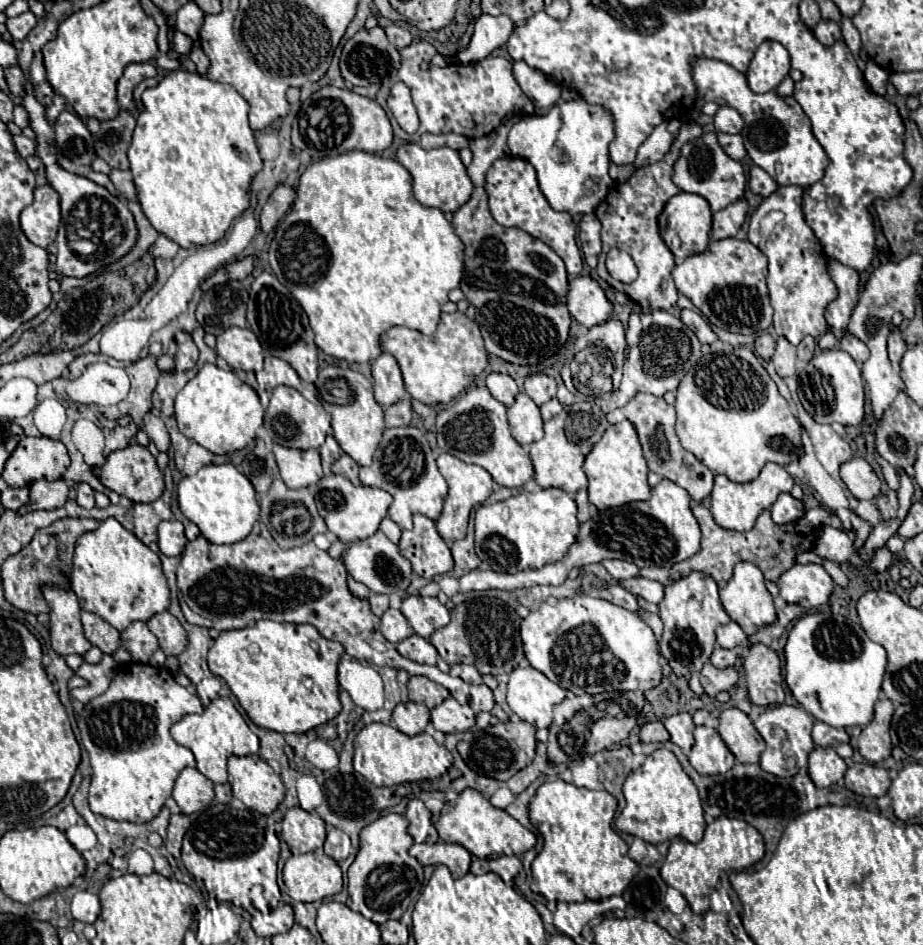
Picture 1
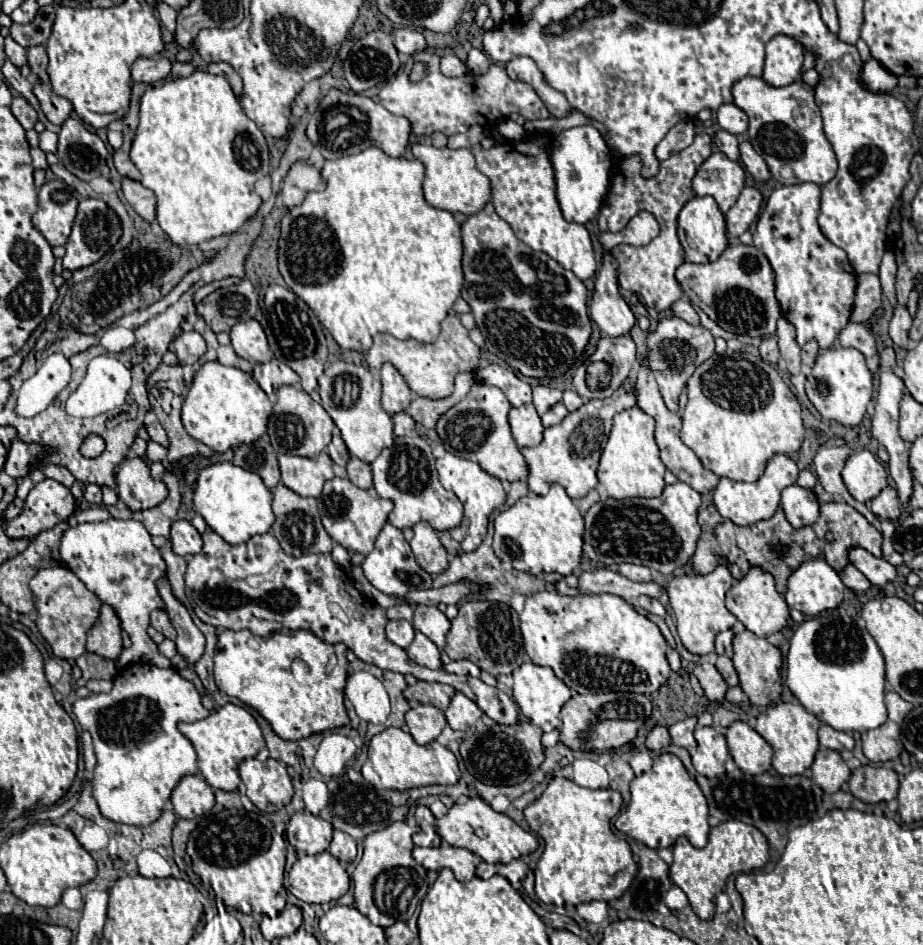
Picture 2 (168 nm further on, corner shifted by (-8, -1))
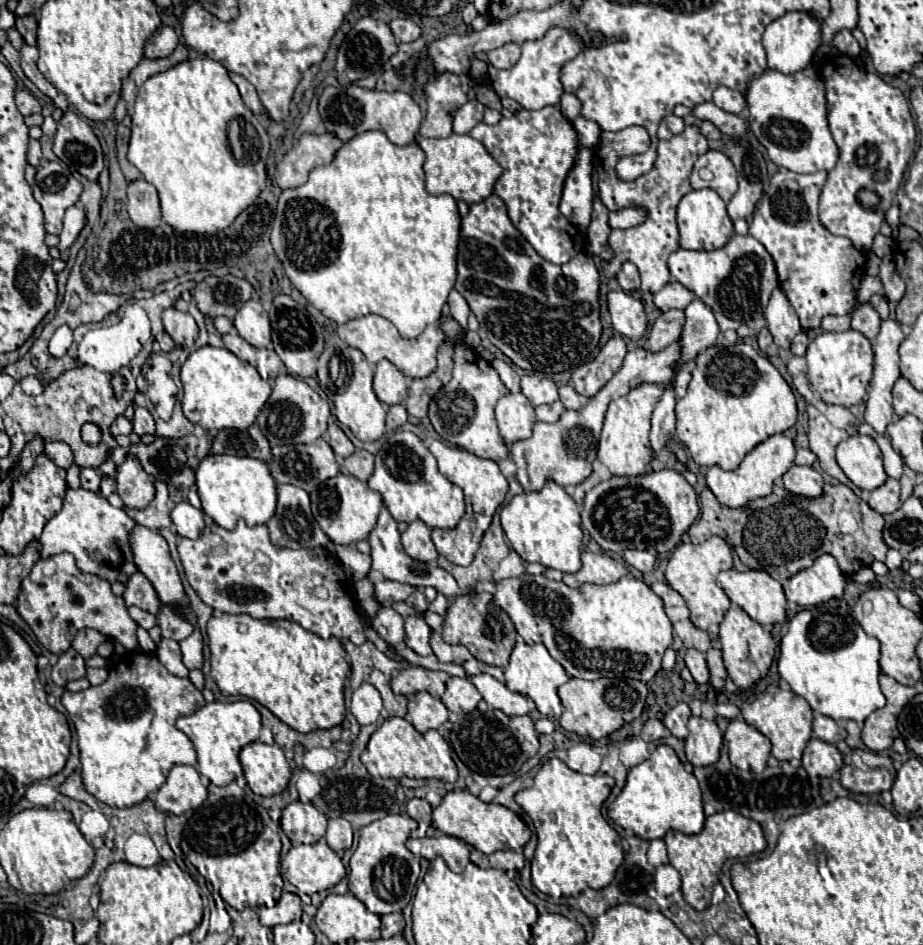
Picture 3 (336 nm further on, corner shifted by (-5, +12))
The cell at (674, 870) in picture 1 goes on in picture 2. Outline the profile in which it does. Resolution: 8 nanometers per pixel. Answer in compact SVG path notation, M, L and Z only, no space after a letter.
M727 820L715 828L711 828L709 842L705 848L695 848L687 838L679 838L673 844L673 864L671 864L671 880L679 886L693 906L695 914L703 920L709 920L715 914L715 896L723 890L725 880L731 874L751 872L755 868L763 868L769 860L769 844L767 838L749 824L739 820Z

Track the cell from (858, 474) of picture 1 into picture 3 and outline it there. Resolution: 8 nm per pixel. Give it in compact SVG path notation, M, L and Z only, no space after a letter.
M854 435L836 447L836 459L846 477L860 489L876 489L888 475L882 465L882 453L868 435Z

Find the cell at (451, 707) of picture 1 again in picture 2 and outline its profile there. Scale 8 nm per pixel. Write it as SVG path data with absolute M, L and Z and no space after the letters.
M457 692L453 696L449 708L445 710L445 716L447 716L447 724L453 730L469 730L483 716L483 712L481 712L481 708L473 700L469 700L461 692Z

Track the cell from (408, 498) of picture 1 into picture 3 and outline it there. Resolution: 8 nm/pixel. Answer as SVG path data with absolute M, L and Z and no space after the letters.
M394 431L376 453L376 469L368 481L372 491L378 491L396 521L412 523L420 519L430 529L454 529L464 515L462 489L452 485L436 465L428 447L408 431Z

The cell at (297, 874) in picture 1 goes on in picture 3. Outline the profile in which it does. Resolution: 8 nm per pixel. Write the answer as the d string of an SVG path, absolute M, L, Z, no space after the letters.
M322 839L314 845L298 845L282 859L280 875L302 893L312 895L334 887L344 879L346 869L342 859Z

